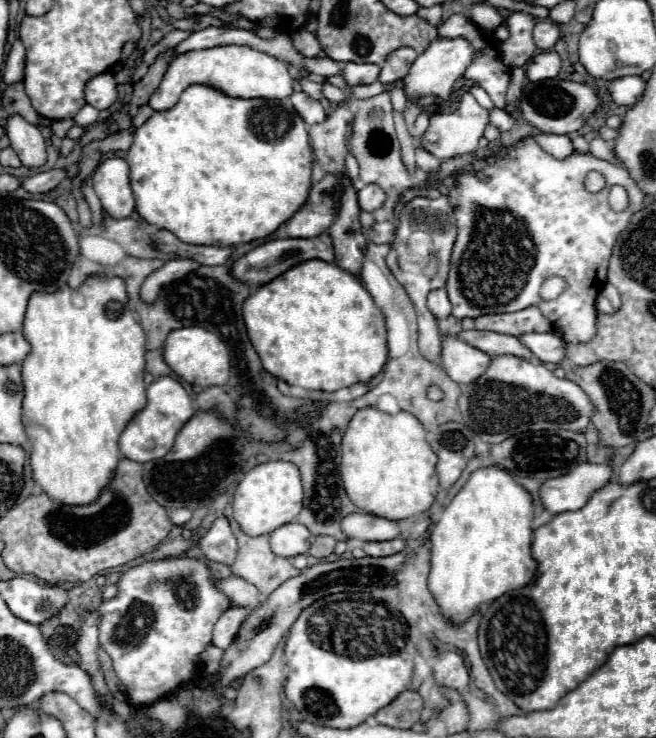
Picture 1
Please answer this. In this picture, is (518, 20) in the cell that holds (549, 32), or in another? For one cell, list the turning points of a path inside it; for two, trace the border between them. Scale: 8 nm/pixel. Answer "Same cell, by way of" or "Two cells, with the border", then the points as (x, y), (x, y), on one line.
Two cells, with the border (537, 21), (536, 27), (533, 29), (533, 39), (535, 40), (536, 46), (538, 48)

